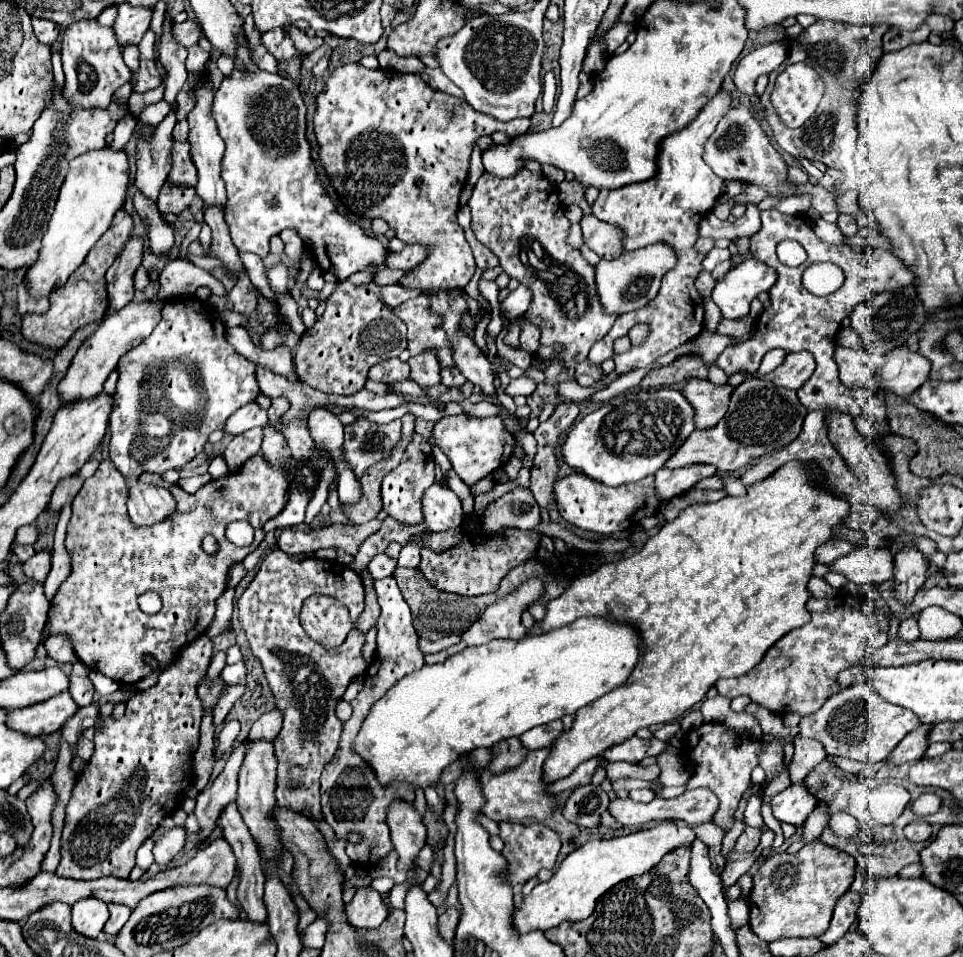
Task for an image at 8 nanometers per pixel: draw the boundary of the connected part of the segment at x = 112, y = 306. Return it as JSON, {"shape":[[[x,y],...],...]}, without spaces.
{"shape":[[[131,237],[125,245],[121,255],[115,259],[115,263],[107,269],[107,291],[109,291],[109,309],[105,315],[119,311],[125,307],[133,295],[133,273],[141,265],[141,255],[143,255],[143,237]]]}

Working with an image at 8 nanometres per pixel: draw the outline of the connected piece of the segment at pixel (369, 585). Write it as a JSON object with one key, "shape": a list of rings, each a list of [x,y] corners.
{"shape":[[[367,569],[361,570],[359,576],[365,589],[365,608],[359,618],[355,621],[355,629],[361,629],[367,633],[369,629],[376,625],[380,615],[380,606],[377,602],[376,592],[373,586],[373,578]]]}

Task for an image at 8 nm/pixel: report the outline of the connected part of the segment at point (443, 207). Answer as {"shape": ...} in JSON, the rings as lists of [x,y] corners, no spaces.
{"shape":[[[347,63],[347,65],[339,65],[337,69],[331,71],[331,75],[327,77],[325,85],[323,85],[323,91],[317,95],[315,99],[315,115],[313,115],[313,133],[315,133],[315,139],[317,139],[317,147],[319,147],[319,159],[321,159],[321,167],[323,171],[327,173],[331,185],[335,187],[341,203],[357,217],[361,219],[383,219],[389,223],[391,229],[395,229],[395,237],[401,239],[405,245],[423,245],[427,247],[427,257],[413,269],[409,271],[403,281],[399,279],[399,285],[403,287],[409,287],[409,289],[421,289],[421,291],[427,291],[427,289],[455,289],[455,287],[461,287],[465,289],[465,285],[471,281],[473,273],[475,273],[475,261],[473,261],[473,253],[471,253],[471,247],[467,245],[465,241],[465,235],[463,235],[463,229],[459,227],[457,223],[457,209],[459,209],[459,193],[461,189],[465,187],[465,179],[467,179],[467,165],[469,165],[469,157],[471,157],[471,151],[473,151],[473,143],[483,137],[483,135],[493,135],[495,131],[503,131],[507,135],[523,135],[527,133],[529,129],[529,119],[511,119],[511,121],[497,121],[495,117],[491,115],[485,115],[485,113],[479,113],[475,111],[469,103],[465,103],[463,99],[457,99],[457,97],[451,97],[447,93],[441,93],[437,89],[431,89],[425,81],[421,81],[415,73],[397,73],[397,71],[389,71],[389,69],[365,69],[363,65],[359,63]]]}

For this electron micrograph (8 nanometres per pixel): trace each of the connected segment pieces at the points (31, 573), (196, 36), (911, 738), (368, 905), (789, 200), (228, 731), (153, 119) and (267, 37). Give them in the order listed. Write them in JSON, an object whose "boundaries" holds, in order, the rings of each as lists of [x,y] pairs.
{"boundaries":[[[[49,551],[35,553],[29,561],[23,563],[23,575],[27,579],[37,581],[37,583],[45,581],[45,577],[47,577],[49,571],[51,571],[51,553]]],[[[187,19],[185,23],[173,25],[173,35],[175,35],[175,39],[177,39],[183,47],[191,47],[191,45],[197,45],[197,43],[199,43],[199,39],[201,39],[201,29],[199,29],[199,23]]],[[[921,723],[915,731],[911,731],[889,755],[891,765],[901,765],[901,763],[911,763],[915,759],[921,759],[929,747],[927,743],[927,731],[931,731],[933,725]]],[[[365,887],[355,891],[353,901],[345,907],[345,915],[355,929],[375,929],[387,919],[387,905],[375,889]]],[[[799,195],[799,197],[785,197],[781,199],[775,209],[777,211],[783,211],[783,213],[789,213],[789,215],[805,215],[809,211],[809,201],[811,197],[809,195]]],[[[228,721],[224,723],[223,729],[218,736],[219,747],[216,748],[213,754],[214,761],[221,759],[223,753],[232,747],[235,737],[239,734],[240,728],[241,725],[238,721]]],[[[159,101],[159,103],[153,103],[153,105],[145,107],[145,111],[137,119],[143,121],[143,125],[155,125],[155,123],[161,123],[175,109],[177,109],[177,103]]],[[[283,25],[283,27],[277,27],[275,31],[267,31],[261,41],[263,45],[267,47],[267,51],[275,57],[275,59],[291,59],[291,57],[299,57],[299,59],[305,59],[306,54],[301,53],[295,49],[295,45],[291,43],[291,37],[287,35],[287,27],[291,25]]]]}

